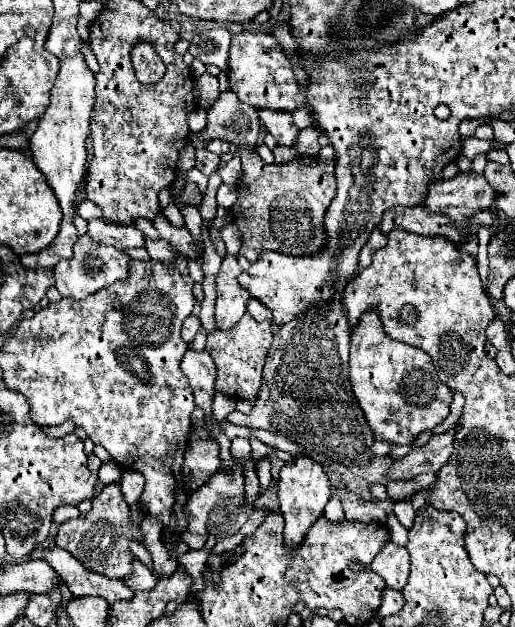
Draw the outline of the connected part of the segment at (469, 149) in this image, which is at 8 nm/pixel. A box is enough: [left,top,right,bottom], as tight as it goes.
[460,136,484,160]

